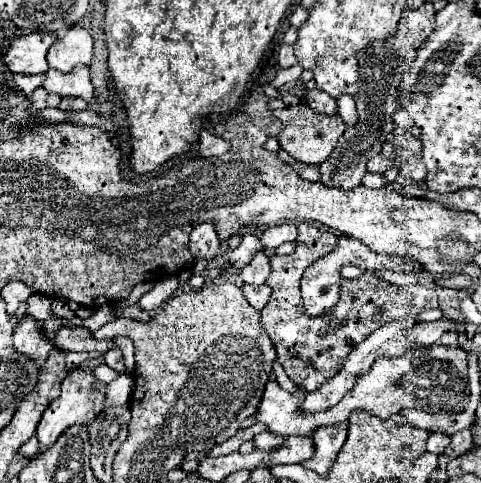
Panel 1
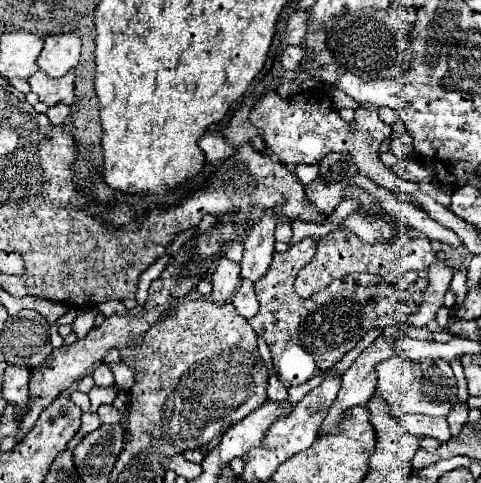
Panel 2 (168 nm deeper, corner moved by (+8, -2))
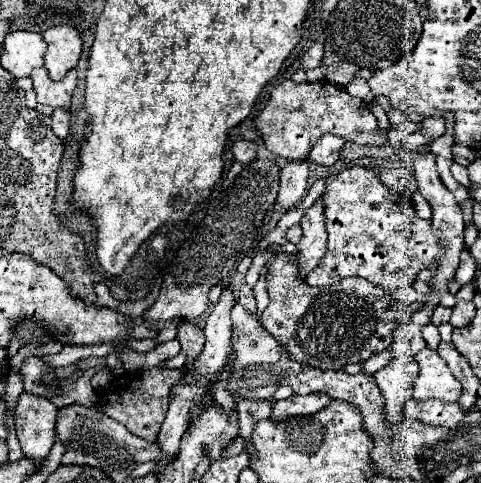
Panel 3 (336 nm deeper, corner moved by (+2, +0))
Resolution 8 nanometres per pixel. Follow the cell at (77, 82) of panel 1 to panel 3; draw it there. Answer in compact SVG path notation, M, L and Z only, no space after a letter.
M38 68L32 74L34 80L34 90L38 94L38 102L52 106L52 108L70 108L70 100L72 100L72 92L76 88L76 70L70 70L64 80L54 82L50 80L46 68Z

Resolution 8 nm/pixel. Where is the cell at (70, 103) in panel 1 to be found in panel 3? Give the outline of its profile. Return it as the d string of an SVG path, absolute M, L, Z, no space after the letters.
M56 108L52 112L52 130L58 138L68 136L68 124L70 124L70 112L64 108Z

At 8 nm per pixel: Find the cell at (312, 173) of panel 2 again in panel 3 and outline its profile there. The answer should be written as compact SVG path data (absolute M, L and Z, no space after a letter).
M326 134L326 136L322 136L322 138L314 144L314 148L310 150L308 160L310 160L312 164L316 164L316 166L326 166L326 168L330 168L330 166L336 164L342 146L344 146L344 140L342 140L342 138Z

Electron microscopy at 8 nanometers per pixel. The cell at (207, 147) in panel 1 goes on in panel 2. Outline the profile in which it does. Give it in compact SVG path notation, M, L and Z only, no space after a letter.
M210 134L202 136L198 146L204 150L206 160L210 160L210 162L212 160L226 160L226 158L230 158L234 154L234 148L230 144L226 144L224 140L220 140L216 136L210 136Z

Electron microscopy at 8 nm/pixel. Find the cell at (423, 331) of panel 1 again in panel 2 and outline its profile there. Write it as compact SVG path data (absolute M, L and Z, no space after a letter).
M380 336L380 338L376 338L376 342L372 346L368 346L358 356L358 360L342 376L342 386L340 386L338 398L334 400L326 420L320 426L320 434L336 434L342 414L350 406L362 406L368 402L368 398L374 394L374 388L376 388L376 366L380 362L392 358L394 354L396 354L394 338L384 340Z

